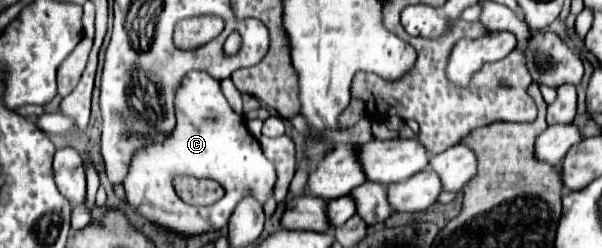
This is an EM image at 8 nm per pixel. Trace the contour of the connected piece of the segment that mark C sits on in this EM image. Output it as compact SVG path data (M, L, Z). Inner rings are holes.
M187 72L181 80L181 86L177 88L175 102L181 102L175 106L175 130L163 142L153 142L135 150L129 162L129 172L123 182L129 204L139 208L147 220L171 230L175 226L185 226L187 214L191 218L193 212L215 210L217 214L229 216L231 204L239 204L243 194L253 194L261 204L265 204L277 180L275 166L265 158L257 138L249 134L245 118L231 110L225 96L221 94L219 82L203 72ZM175 176L213 178L225 188L225 196L213 206L189 208L175 194Z

